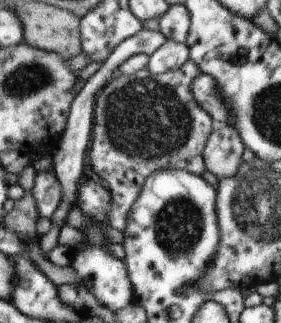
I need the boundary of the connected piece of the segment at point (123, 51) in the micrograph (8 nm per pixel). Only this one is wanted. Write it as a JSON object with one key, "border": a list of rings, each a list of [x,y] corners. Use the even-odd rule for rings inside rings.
{"border":[[[140,30],[138,34],[134,34],[132,38],[126,38],[122,44],[118,44],[114,50],[112,50],[112,54],[106,58],[106,62],[98,68],[98,72],[94,74],[94,76],[90,76],[88,78],[88,82],[80,88],[80,92],[78,92],[78,96],[72,100],[72,106],[70,106],[70,116],[68,116],[68,124],[66,124],[66,128],[64,128],[64,132],[60,134],[60,142],[56,144],[56,148],[54,148],[54,152],[52,152],[52,160],[54,160],[54,176],[58,178],[58,182],[60,182],[60,190],[62,190],[62,200],[60,200],[60,206],[56,208],[56,212],[52,214],[52,218],[50,218],[50,222],[52,222],[52,226],[50,226],[50,230],[48,230],[48,234],[44,234],[44,236],[40,236],[40,244],[38,244],[38,248],[40,248],[40,252],[44,254],[44,256],[48,256],[48,252],[52,250],[52,248],[56,248],[58,244],[58,234],[60,234],[60,228],[64,226],[64,220],[66,220],[66,212],[76,204],[76,184],[78,184],[78,178],[80,178],[80,174],[82,174],[82,164],[84,164],[84,152],[86,152],[86,148],[90,148],[90,138],[92,138],[92,122],[94,122],[94,102],[96,102],[96,98],[98,98],[98,94],[100,94],[100,90],[110,82],[110,76],[112,76],[112,72],[124,62],[124,60],[128,60],[130,56],[134,56],[134,54],[146,54],[146,56],[150,56],[152,52],[156,52],[162,44],[166,42],[166,36],[162,34],[162,32],[152,32],[152,30]]]}

